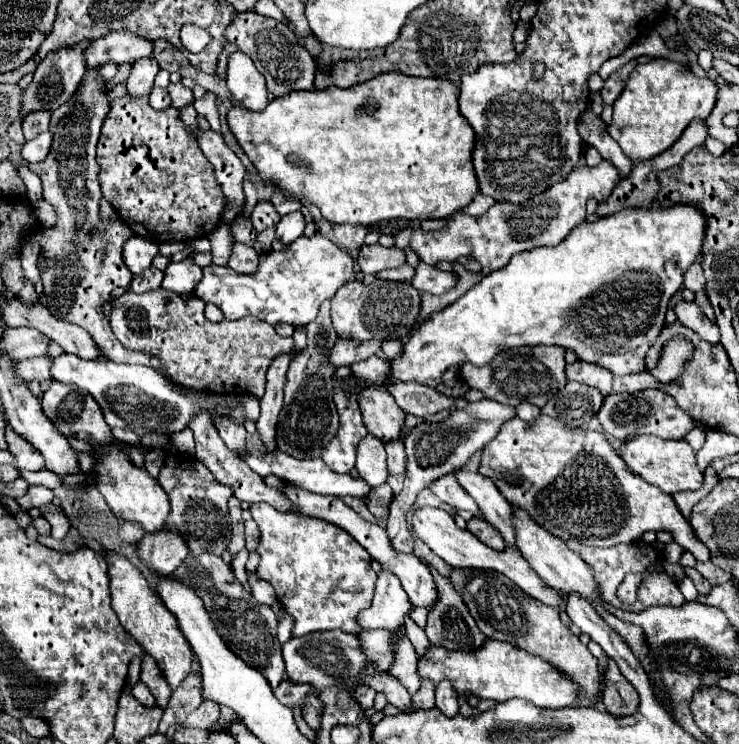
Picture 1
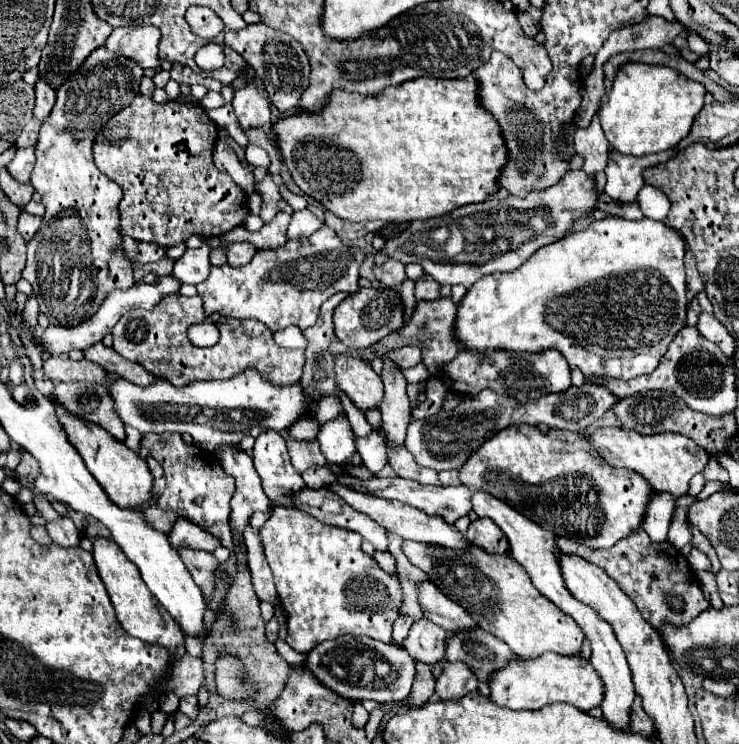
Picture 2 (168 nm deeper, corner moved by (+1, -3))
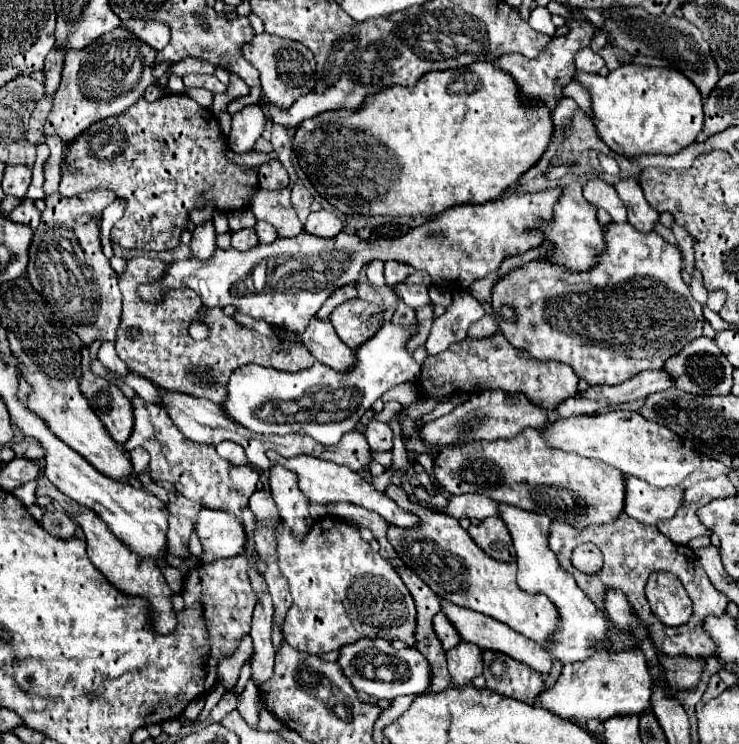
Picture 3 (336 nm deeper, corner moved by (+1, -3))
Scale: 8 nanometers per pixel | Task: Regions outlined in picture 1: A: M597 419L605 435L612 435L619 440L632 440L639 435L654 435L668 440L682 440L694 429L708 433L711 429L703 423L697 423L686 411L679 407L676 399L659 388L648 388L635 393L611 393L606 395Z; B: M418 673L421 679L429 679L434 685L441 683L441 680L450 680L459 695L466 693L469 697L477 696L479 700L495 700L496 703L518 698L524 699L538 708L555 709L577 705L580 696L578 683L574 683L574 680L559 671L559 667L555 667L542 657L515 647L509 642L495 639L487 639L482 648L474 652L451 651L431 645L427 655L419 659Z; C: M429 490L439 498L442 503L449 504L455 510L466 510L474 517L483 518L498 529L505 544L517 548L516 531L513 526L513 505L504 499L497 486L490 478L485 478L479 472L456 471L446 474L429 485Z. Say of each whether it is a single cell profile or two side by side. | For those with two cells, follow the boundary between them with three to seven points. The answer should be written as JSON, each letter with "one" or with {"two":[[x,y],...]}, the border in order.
{"A":"one","B":"one","C":{"two":[[455,473],[457,482],[473,499],[483,517]]}}

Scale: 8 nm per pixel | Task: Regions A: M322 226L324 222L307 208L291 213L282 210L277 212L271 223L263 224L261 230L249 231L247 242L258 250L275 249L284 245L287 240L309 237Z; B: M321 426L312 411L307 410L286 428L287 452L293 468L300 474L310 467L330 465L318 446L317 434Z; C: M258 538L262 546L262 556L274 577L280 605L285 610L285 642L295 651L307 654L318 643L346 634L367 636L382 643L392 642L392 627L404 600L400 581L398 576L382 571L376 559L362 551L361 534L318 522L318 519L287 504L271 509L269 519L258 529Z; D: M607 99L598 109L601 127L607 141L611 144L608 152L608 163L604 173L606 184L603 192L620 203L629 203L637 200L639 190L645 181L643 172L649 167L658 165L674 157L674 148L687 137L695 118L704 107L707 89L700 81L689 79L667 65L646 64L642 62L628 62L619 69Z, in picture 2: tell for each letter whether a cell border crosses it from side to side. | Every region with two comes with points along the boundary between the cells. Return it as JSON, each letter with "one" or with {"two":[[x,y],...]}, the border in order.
{"A":{"two":[[291,213],[288,225],[285,228],[285,236],[288,239]]},"B":{"two":[[286,438],[290,437],[295,441],[316,440]]},"C":"one","D":{"two":[[611,148],[614,147],[620,152],[634,156],[673,148]]}}

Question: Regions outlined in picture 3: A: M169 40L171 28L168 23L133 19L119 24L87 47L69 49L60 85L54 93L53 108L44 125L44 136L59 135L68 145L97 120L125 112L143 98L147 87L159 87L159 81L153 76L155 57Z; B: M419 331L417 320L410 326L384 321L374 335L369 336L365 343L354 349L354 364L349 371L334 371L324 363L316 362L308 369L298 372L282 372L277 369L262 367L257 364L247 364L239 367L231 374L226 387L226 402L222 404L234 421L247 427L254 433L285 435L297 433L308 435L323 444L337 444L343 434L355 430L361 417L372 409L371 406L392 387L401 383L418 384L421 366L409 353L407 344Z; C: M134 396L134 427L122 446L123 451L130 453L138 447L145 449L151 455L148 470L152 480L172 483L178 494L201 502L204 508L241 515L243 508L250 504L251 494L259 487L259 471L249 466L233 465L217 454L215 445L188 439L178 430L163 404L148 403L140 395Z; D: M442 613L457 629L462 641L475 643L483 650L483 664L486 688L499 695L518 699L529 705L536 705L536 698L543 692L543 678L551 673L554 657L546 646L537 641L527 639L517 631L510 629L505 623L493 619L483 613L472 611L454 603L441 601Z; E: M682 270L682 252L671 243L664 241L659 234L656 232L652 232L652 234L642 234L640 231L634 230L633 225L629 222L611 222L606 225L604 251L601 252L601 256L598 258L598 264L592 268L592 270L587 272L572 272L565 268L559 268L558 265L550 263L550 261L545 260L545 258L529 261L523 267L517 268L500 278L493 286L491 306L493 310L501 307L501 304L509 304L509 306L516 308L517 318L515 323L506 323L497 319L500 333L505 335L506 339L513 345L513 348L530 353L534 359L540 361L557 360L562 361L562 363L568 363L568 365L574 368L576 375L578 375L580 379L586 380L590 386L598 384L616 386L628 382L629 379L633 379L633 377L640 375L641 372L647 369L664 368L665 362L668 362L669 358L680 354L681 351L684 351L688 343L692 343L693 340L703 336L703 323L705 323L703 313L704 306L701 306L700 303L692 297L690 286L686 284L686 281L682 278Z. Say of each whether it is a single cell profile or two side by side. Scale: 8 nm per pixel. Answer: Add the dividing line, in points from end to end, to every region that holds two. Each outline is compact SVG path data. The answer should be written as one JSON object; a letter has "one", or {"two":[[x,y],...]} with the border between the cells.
{"A":{"two":[[123,23],[138,38],[147,42],[157,51]]},"B":"one","C":"one","D":{"two":[[483,650],[492,649],[507,654],[530,666],[542,676]]},"E":"one"}

